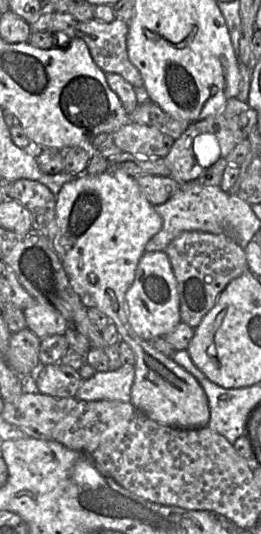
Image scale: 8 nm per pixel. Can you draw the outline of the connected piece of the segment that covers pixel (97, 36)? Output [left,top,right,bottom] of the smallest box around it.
[76,19,142,87]

